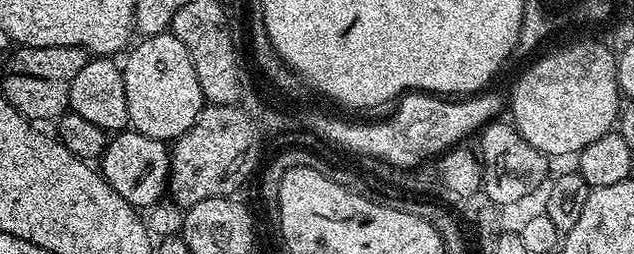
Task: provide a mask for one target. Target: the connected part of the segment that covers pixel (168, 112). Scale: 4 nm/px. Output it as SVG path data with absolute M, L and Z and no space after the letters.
M170 31L140 41L126 53L127 61L121 64L130 127L142 136L174 142L195 125L205 107L197 70L193 70L189 50Z

